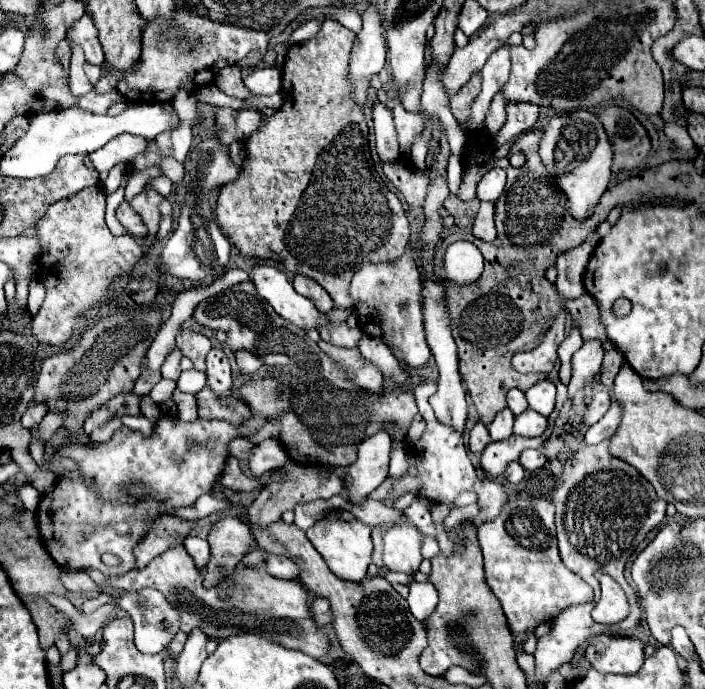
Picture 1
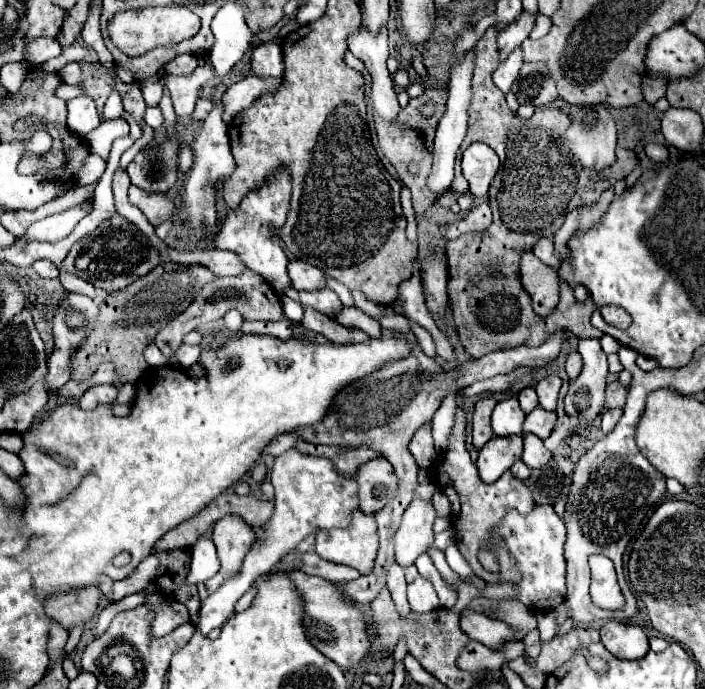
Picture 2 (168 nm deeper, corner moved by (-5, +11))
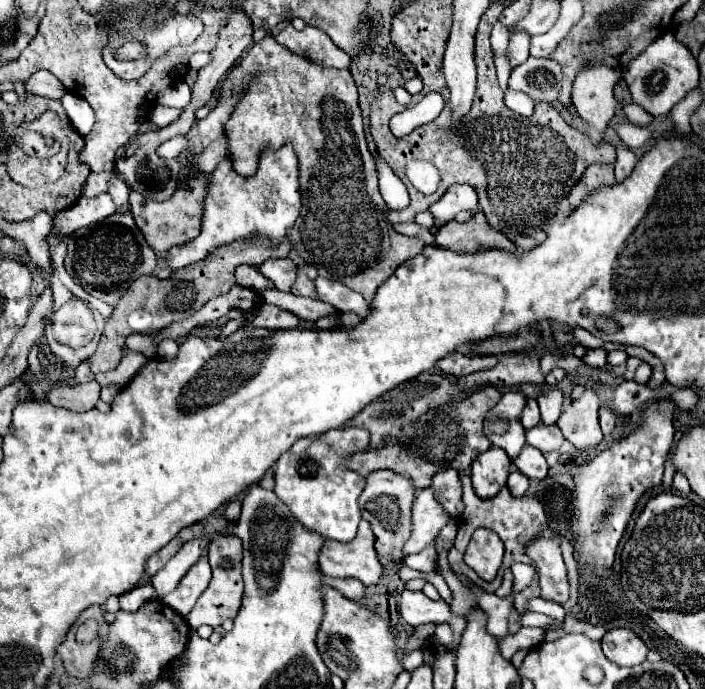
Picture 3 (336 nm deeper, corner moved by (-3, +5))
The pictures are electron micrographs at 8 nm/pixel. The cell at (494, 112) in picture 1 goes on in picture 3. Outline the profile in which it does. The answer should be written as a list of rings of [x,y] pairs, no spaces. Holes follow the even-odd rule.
[[[512,33],[510,45],[508,45],[508,63],[510,63],[512,69],[518,67],[520,63],[524,63],[530,57],[528,47],[530,47],[530,37],[528,35]]]

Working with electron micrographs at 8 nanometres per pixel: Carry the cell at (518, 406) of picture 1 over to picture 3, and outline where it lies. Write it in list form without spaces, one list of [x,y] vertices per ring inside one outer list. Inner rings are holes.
[[[526,399],[526,407],[522,411],[522,419],[520,421],[522,421],[522,425],[526,429],[530,429],[530,427],[534,427],[534,425],[540,423],[540,411],[538,411],[536,399]]]

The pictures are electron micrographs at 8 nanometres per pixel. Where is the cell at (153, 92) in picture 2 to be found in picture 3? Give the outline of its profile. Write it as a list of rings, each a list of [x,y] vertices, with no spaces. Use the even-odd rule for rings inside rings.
[[[180,82],[178,85],[172,85],[172,87],[166,87],[158,93],[156,97],[156,103],[158,105],[168,105],[168,107],[178,107],[178,109],[184,109],[192,99],[192,93],[190,87],[186,82]]]

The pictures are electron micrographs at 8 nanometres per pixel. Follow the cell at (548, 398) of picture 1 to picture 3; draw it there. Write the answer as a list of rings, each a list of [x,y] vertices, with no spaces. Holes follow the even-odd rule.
[[[550,387],[548,391],[540,393],[536,397],[538,405],[540,405],[540,413],[542,413],[542,423],[552,425],[558,421],[560,411],[562,411],[562,391],[558,387]]]

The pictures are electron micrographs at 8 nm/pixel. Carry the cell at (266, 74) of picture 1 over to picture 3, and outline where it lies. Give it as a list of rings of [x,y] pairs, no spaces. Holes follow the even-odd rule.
[[[156,105],[156,107],[154,107],[152,123],[154,123],[156,127],[166,127],[166,125],[174,123],[180,115],[182,115],[182,109],[170,109],[170,107],[160,107],[160,105]]]

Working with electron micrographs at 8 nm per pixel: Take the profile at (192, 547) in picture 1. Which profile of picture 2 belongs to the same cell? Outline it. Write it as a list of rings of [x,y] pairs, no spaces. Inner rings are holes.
[[[200,537],[190,551],[190,571],[188,571],[186,581],[190,585],[202,583],[202,581],[214,577],[218,571],[220,571],[220,561],[218,561],[216,547],[214,547],[212,539]]]

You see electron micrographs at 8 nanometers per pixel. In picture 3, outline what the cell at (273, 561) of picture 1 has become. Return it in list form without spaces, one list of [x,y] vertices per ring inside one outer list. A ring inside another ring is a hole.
[[[324,577],[324,585],[338,589],[344,597],[348,597],[348,599],[352,599],[352,601],[362,599],[362,597],[364,597],[364,591],[366,591],[366,587],[364,587],[358,579],[352,579],[352,577],[348,577],[348,579]]]

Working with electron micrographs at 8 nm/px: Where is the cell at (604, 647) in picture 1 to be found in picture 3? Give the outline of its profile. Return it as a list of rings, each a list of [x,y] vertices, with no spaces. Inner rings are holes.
[[[610,629],[602,637],[602,651],[616,665],[634,667],[634,665],[646,661],[648,647],[630,629]]]

